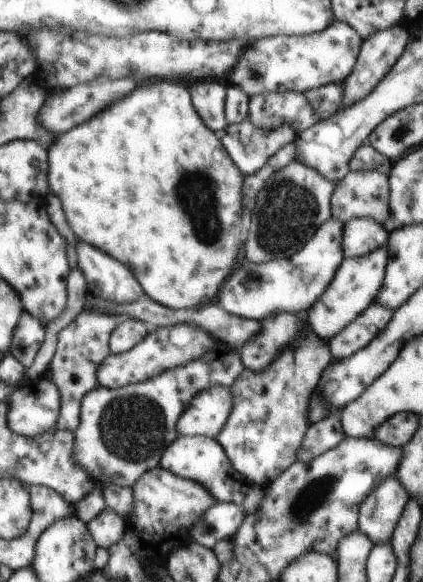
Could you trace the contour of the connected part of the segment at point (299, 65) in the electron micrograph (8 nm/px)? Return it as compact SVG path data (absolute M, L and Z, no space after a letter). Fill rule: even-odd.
M336 19L326 29L310 35L278 34L260 38L241 51L242 59L238 59L226 82L240 87L250 98L267 91L300 93L328 84L342 84L353 71L362 44L363 39L352 26Z

